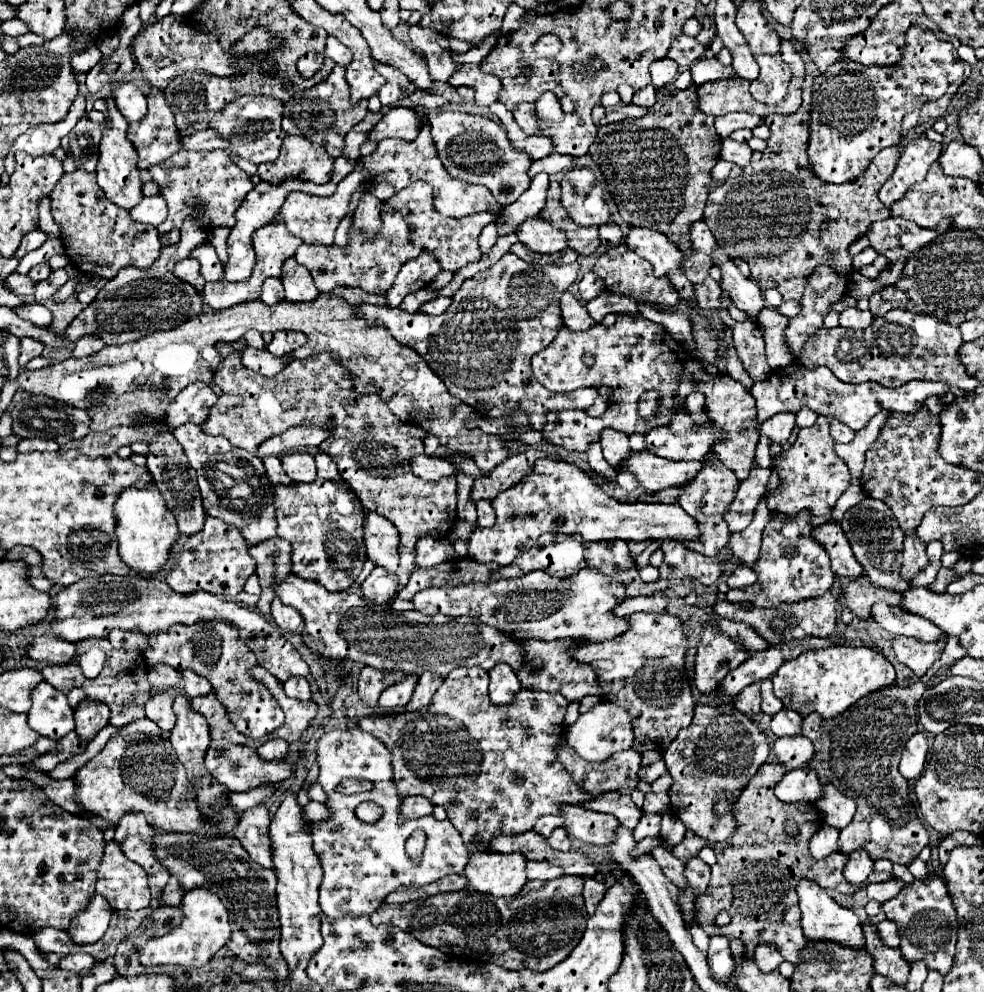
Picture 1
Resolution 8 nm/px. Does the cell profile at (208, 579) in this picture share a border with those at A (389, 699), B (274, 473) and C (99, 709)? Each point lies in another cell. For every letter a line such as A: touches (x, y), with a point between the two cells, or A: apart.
A: apart
B: apart
C: apart

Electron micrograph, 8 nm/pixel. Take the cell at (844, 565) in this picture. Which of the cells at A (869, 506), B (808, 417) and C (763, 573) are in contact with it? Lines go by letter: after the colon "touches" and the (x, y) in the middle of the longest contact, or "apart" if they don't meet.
A: touches (851, 548)
B: apart
C: touches (825, 550)

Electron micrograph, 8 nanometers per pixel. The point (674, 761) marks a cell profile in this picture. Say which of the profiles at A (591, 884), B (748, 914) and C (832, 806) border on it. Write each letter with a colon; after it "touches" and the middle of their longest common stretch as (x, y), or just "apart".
A: apart
B: touches (719, 841)
C: apart

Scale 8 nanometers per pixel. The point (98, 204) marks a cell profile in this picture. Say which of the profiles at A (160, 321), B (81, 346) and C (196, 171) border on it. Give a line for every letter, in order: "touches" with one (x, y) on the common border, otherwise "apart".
A: touches (126, 266)
B: apart
C: touches (158, 236)

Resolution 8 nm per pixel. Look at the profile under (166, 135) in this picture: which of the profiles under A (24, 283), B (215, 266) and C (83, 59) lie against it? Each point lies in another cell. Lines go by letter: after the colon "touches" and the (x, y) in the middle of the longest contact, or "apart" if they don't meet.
A: apart
B: apart
C: apart

